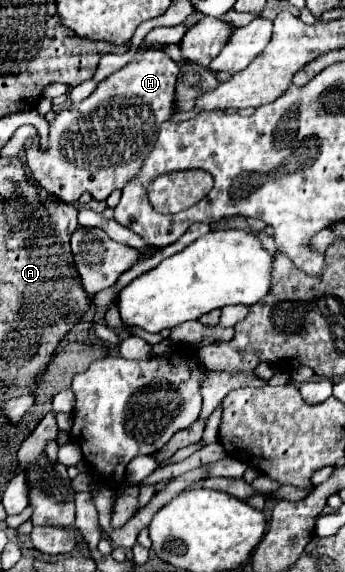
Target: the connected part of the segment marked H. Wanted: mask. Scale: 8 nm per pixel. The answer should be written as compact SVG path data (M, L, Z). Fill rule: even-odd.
M151 46L143 56L133 58L119 72L103 80L87 100L57 112L55 120L49 124L47 152L43 152L39 144L25 150L27 166L31 168L33 178L55 198L73 204L83 226L97 226L115 242L129 244L137 250L147 248L137 234L131 234L131 230L117 224L113 218L107 220L101 212L79 204L79 198L83 192L91 192L93 198L105 200L113 190L121 190L127 180L139 172L153 142L157 140L159 124L171 116L173 90L179 72L180 67L165 54L165 50ZM61 128L65 130L61 132Z

